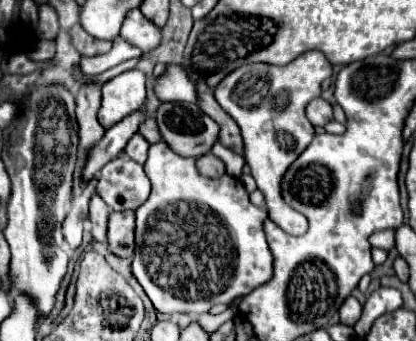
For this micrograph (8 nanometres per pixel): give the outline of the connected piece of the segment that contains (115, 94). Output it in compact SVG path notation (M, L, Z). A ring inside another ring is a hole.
M126 71L102 85L102 107L98 109L98 123L110 129L130 113L138 111L146 99L146 77L142 71Z

